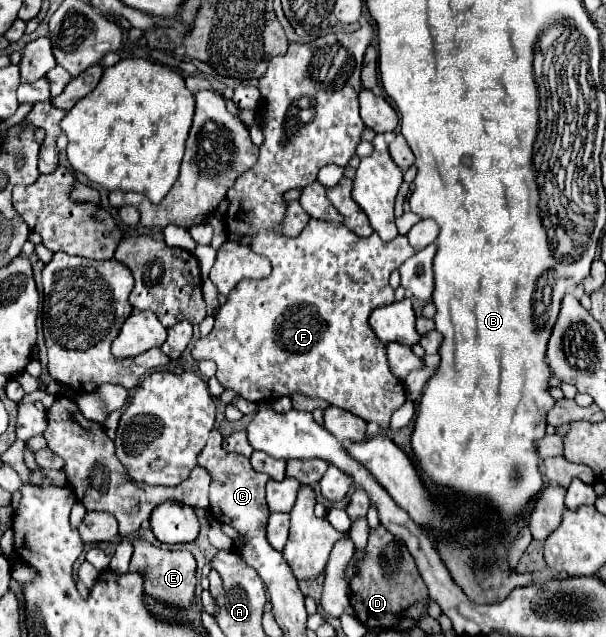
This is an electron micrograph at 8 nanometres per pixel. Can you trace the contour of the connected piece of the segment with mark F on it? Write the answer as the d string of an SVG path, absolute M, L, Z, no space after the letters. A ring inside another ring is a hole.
M365 24L351 34L327 34L307 44L289 44L287 54L269 60L265 76L259 78L259 92L267 108L267 120L263 124L265 140L253 170L241 174L227 192L229 210L225 214L225 228L227 232L251 234L251 250L265 254L271 260L273 272L265 280L241 282L227 296L227 302L215 316L213 330L193 344L191 356L195 362L213 360L217 364L215 378L247 400L275 400L291 392L303 392L343 408L365 422L375 420L385 430L389 428L391 414L401 408L407 398L403 384L389 370L385 344L373 334L367 320L375 308L395 300L389 274L413 256L415 250L409 246L407 236L397 236L391 242L383 242L377 234L361 238L343 224L321 220L311 220L297 238L285 238L271 230L277 224L277 202L285 202L285 190L313 184L323 166L347 166L351 156L355 156L361 132L365 130L357 102L361 92L359 74L363 54L373 34L375 28Z

